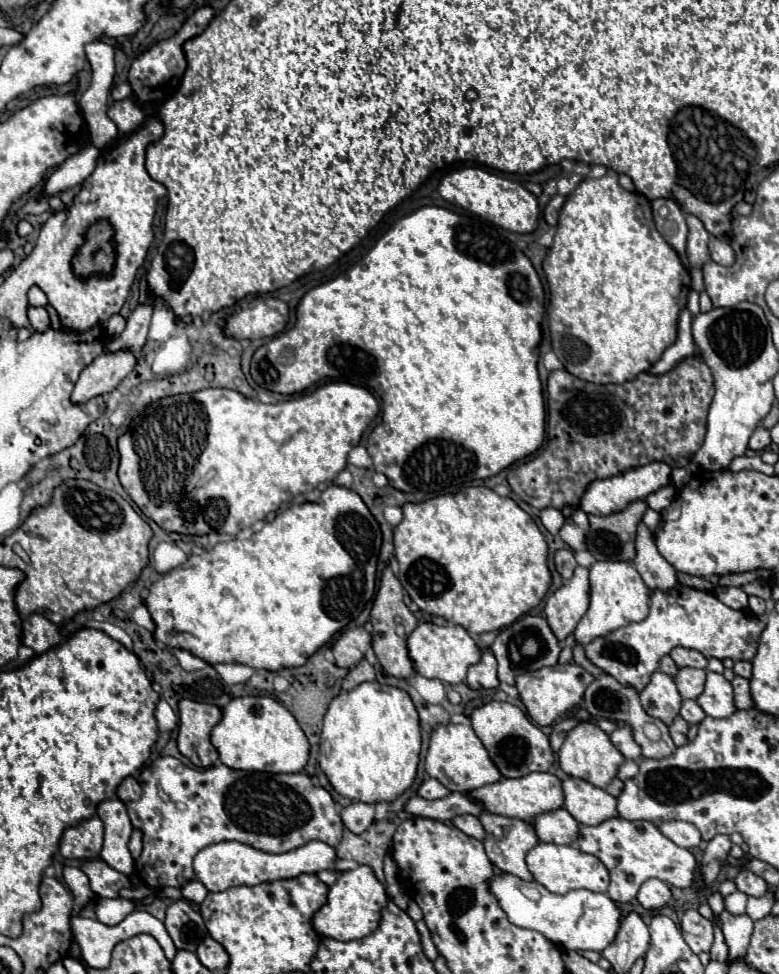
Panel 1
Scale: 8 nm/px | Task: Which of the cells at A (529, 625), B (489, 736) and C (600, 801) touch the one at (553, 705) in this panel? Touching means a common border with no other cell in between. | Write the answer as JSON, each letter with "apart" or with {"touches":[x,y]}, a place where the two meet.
{"A":{"touches":[537,669]},"B":{"touches":[531,719]},"C":"apart"}

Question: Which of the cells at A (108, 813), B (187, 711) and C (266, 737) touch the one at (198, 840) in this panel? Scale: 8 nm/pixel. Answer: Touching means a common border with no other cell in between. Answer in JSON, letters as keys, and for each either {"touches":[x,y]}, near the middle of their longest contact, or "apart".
{"A":{"touches":[128,816]},"B":{"touches":[207,767]},"C":{"touches":[257,770]}}

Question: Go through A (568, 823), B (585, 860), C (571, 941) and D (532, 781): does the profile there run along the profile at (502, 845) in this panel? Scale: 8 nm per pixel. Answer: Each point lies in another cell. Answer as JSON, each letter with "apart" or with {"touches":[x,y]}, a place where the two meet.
{"A":{"touches":[534,830]},"B":{"touches":[526,862]},"C":{"touches":[517,876]},"D":{"touches":[506,816]}}

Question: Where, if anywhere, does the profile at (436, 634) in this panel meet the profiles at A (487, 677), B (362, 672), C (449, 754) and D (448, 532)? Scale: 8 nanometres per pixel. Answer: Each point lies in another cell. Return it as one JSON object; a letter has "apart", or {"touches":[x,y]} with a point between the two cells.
{"A":{"touches":[471,665]},"B":"apart","C":"apart","D":{"touches":[462,626]}}

